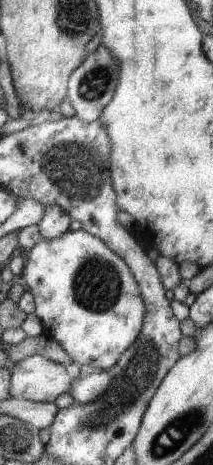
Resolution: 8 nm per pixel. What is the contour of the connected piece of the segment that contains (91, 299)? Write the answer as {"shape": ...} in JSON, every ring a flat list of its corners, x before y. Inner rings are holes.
{"shape":[[79,229,78,231,69,230,59,238,42,238,36,246,25,253,24,255,26,255,25,258,27,261,24,262,22,273,18,279,24,284,26,290,33,295,36,306,35,314,39,317,39,320,41,320,45,333,51,335,62,345,63,350,67,351,67,354,73,359,73,368,79,366,84,371,103,371,109,370,111,366,118,364,122,354,138,340,139,333,142,332,143,325,145,325,147,314,146,303,142,297,141,287,138,285,138,281,134,277,133,271,127,266,127,263,123,262,121,256,115,254,115,251,111,250,111,247,107,246,102,239,83,229]]}

